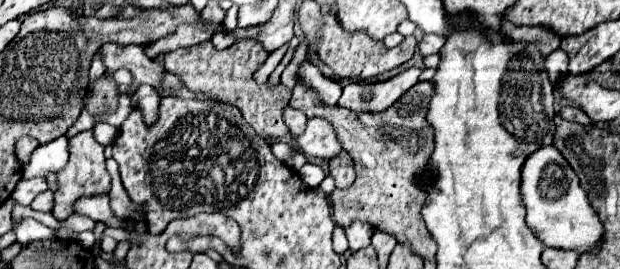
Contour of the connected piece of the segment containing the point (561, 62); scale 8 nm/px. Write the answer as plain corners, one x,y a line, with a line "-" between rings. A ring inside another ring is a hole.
560,48
545,57
545,69
552,83
561,81
568,75
568,55

